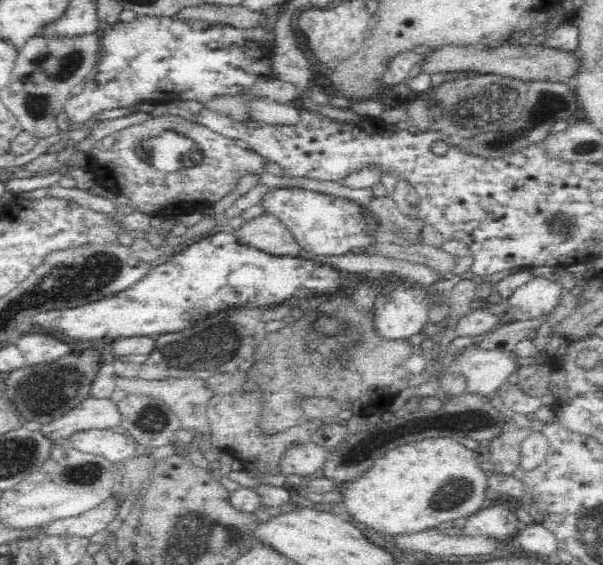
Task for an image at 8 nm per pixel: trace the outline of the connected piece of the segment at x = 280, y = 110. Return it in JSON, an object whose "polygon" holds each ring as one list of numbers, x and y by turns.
{"polygon":[[251,98,248,101,247,114,250,114,255,121,269,125,295,125,300,120,300,113,293,106,265,98]]}

